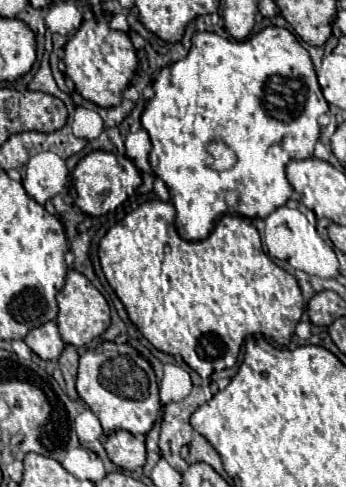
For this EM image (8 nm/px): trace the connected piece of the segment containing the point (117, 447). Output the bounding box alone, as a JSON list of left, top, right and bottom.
[106,431,146,471]

